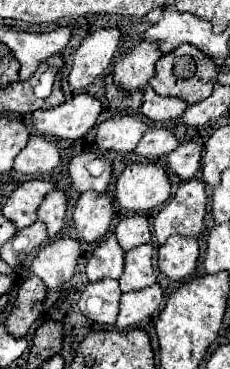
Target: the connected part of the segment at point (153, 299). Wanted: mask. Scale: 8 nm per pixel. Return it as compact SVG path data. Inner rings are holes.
M151 285L141 291L129 291L123 293L119 303L119 317L117 317L117 329L125 331L135 327L139 321L149 319L161 305L163 293L161 285Z

